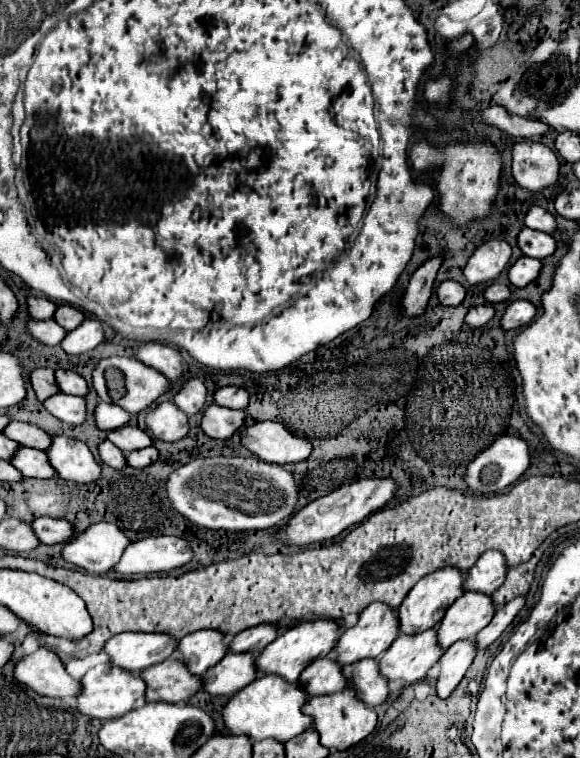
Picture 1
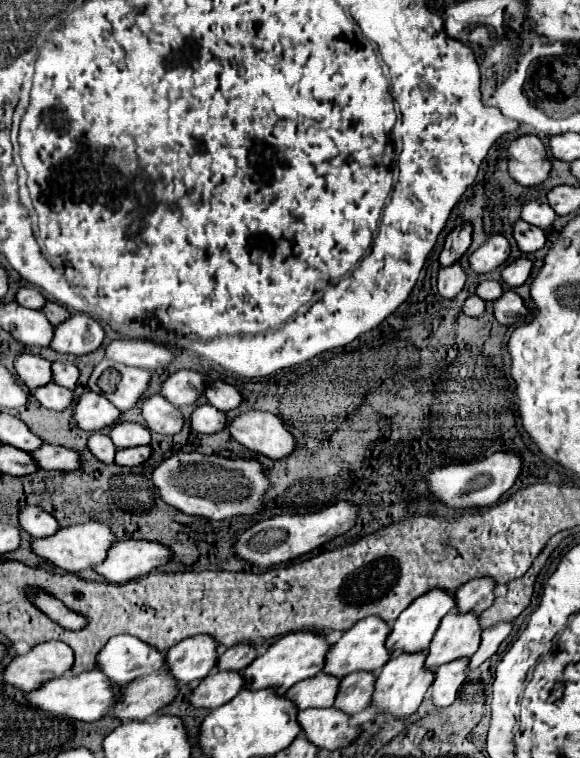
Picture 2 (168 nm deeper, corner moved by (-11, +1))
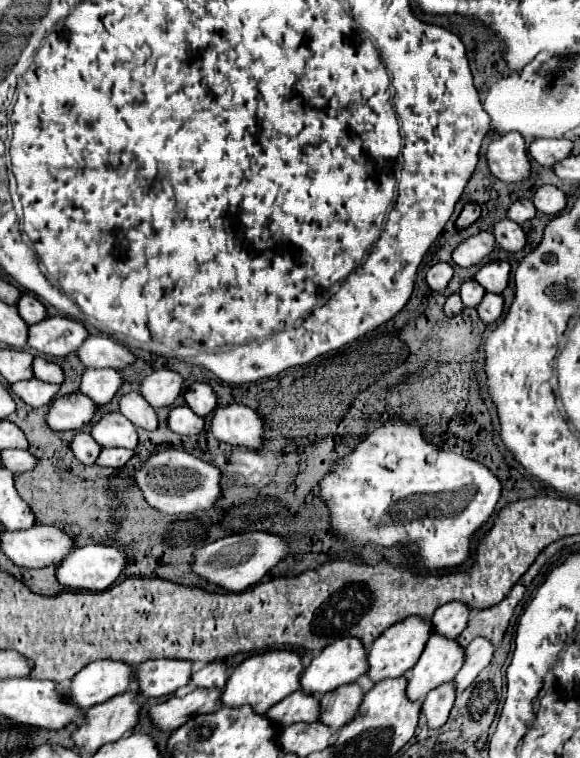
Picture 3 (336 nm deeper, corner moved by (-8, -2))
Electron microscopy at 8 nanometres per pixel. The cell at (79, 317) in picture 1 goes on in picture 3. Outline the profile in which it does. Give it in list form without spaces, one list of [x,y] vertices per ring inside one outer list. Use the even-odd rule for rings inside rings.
[[[21,295],[19,303],[17,303],[17,309],[19,309],[19,315],[29,323],[41,323],[41,319],[47,319],[49,313],[47,313],[47,307],[37,301],[33,295]]]

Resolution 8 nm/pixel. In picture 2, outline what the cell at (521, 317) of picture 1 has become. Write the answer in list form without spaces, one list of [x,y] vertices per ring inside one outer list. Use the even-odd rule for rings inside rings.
[[[512,290],[502,292],[502,296],[492,302],[492,308],[494,308],[494,318],[504,326],[516,324],[518,318],[524,318],[530,314],[530,310],[524,306],[522,298]]]

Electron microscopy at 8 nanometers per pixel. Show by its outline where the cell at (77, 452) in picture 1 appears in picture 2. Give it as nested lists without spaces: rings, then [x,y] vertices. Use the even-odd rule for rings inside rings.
[[[42,444],[34,452],[30,452],[30,456],[42,470],[62,470],[64,472],[64,470],[76,470],[80,466],[80,454],[68,448],[52,446],[52,444]]]

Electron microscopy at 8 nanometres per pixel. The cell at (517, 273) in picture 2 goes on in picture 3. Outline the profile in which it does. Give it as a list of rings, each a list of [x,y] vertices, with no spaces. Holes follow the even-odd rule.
[[[493,261],[479,269],[475,281],[481,283],[489,293],[503,293],[505,287],[509,285],[509,277],[511,277],[511,265],[507,261]]]

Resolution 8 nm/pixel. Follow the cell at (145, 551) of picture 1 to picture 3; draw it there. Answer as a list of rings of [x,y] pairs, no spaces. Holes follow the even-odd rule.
[[[85,545],[75,549],[57,567],[57,579],[65,587],[105,591],[111,587],[131,559],[109,545]]]

